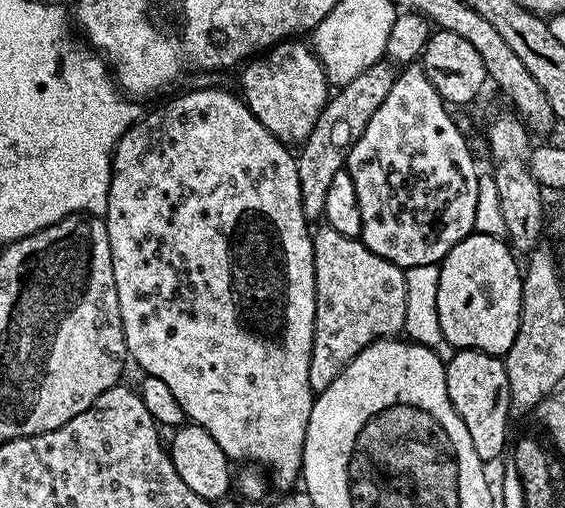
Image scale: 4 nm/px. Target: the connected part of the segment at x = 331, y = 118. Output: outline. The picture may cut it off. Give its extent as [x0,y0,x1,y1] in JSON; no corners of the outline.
[296,61,397,221]

